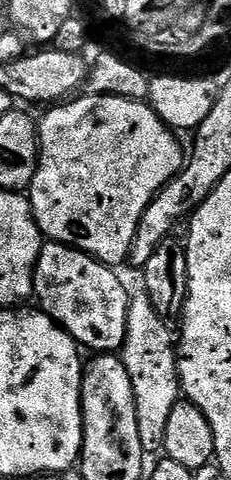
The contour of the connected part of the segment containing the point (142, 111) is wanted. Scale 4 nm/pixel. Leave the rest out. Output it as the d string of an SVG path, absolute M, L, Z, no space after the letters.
M88 93L87 98L76 97L74 100L64 101L62 104L55 104L44 116L43 122L38 123L39 127L39 163L37 172L33 176L29 187L29 201L31 211L35 217L35 223L39 225L39 233L44 239L53 242L64 242L66 246L72 246L74 250L84 250L91 257L99 262L104 262L106 266L119 268L122 262L126 263L131 257L131 245L137 236L137 228L141 224L141 216L145 208L155 199L156 194L183 169L185 165L185 150L179 147L176 131L164 124L157 116L157 112L146 101L138 98L118 98L112 94L92 94Z

